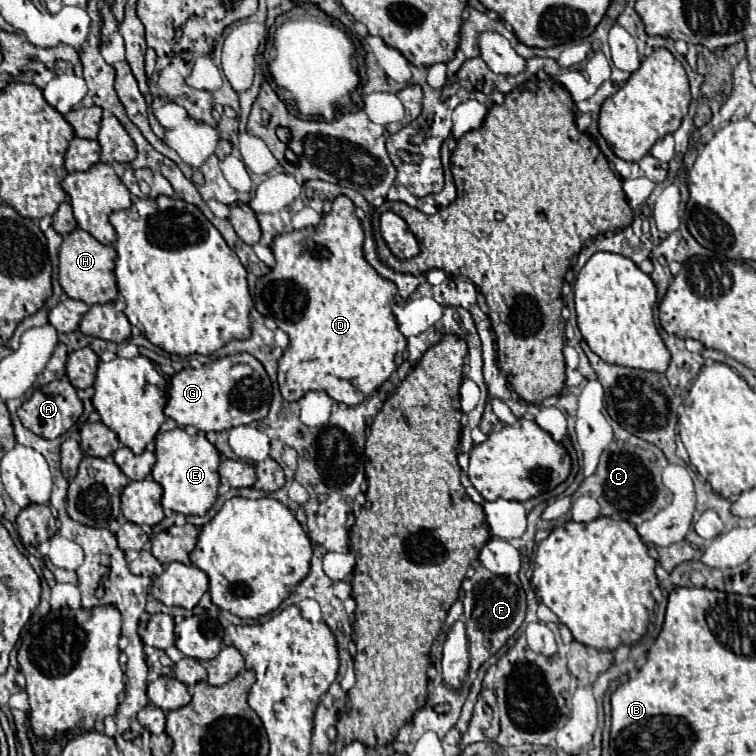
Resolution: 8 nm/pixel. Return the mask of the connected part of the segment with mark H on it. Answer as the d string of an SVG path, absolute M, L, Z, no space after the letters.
M83 229L71 231L59 249L59 285L63 291L77 301L87 305L97 303L111 303L117 297L117 283L115 283L115 249L111 245L99 243Z

